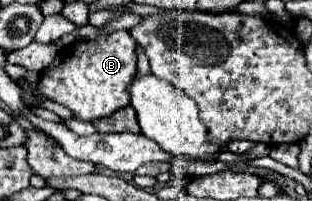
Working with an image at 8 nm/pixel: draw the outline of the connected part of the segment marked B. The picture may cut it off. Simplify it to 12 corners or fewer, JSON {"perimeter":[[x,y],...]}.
{"perimeter":[[136,40],[62,48],[40,94],[96,122],[126,108]]}

